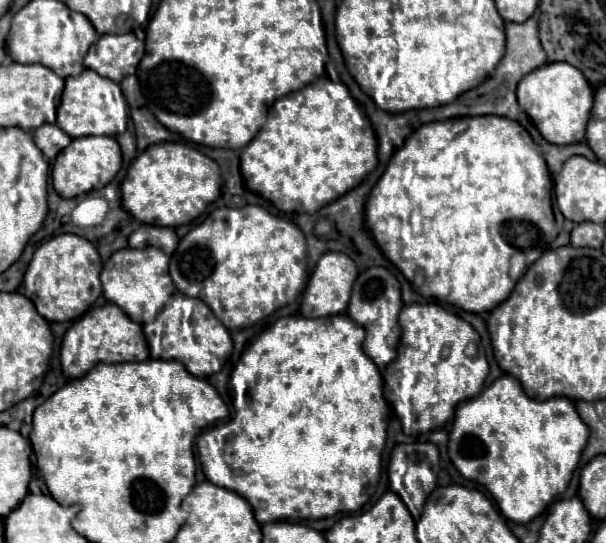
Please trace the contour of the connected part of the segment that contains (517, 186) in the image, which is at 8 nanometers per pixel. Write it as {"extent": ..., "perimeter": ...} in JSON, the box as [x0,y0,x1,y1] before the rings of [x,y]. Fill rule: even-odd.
{"extent":[365,116,555,314],"perimeter":[[[473,116],[473,118],[429,122],[421,126],[419,130],[415,130],[405,140],[405,146],[393,154],[387,170],[383,172],[383,176],[379,178],[379,182],[369,194],[369,200],[365,206],[365,218],[377,246],[403,272],[403,276],[413,284],[413,288],[421,296],[437,298],[441,302],[463,308],[467,312],[483,314],[483,312],[491,312],[495,306],[507,300],[507,296],[511,294],[511,290],[518,281],[511,274],[524,274],[531,262],[535,262],[547,250],[547,244],[551,242],[549,232],[555,230],[555,218],[553,218],[553,206],[551,206],[551,174],[547,170],[547,164],[539,146],[531,140],[527,130],[515,120],[509,120],[503,116]]]}

